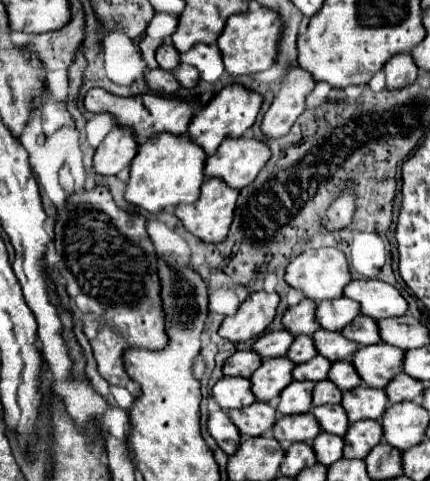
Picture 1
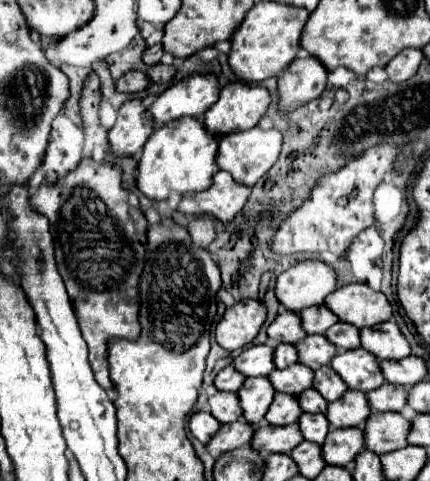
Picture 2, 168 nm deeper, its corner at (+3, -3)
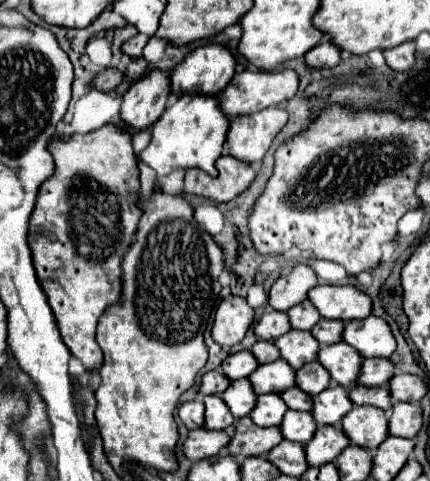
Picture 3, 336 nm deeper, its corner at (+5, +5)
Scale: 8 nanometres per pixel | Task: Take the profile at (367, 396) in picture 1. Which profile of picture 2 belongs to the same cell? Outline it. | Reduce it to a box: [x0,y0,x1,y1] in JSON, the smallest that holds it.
[325,390,371,428]

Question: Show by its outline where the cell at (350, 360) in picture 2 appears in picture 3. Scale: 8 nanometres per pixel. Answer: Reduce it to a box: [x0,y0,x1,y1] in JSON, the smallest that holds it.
[317,342,361,388]

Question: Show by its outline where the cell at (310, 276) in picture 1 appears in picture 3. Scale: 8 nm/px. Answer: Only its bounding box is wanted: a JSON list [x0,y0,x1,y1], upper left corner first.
[269,264,317,312]

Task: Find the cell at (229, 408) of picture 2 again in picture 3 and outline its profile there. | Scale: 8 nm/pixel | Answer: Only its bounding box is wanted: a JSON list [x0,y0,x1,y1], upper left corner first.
[203,396,235,430]

